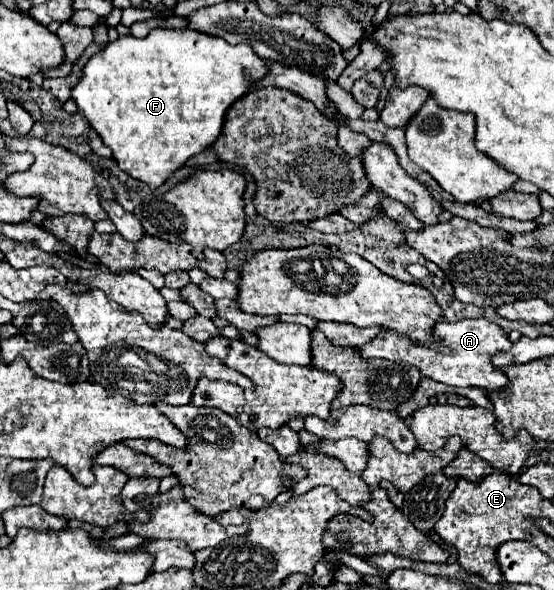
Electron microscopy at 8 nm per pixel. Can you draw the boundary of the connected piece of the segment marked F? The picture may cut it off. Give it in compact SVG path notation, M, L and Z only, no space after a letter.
M155 28L145 38L119 36L93 54L81 70L79 82L71 88L79 112L89 120L91 128L101 136L103 144L113 150L119 168L131 178L145 182L151 188L161 186L189 156L209 148L221 132L225 110L251 90L251 84L267 74L263 60L249 44L231 46L223 38L197 30L163 30Z

